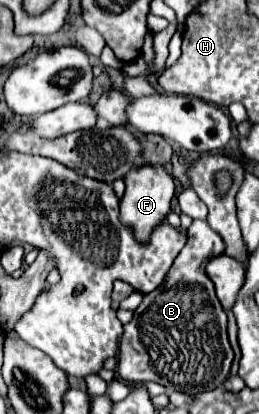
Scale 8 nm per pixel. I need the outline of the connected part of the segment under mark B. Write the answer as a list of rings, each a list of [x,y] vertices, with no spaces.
[[[194,220],[188,228],[188,242],[178,254],[172,272],[168,278],[144,296],[142,304],[134,310],[134,318],[124,326],[124,334],[120,340],[120,354],[118,354],[118,374],[122,380],[132,384],[142,382],[158,382],[170,390],[184,392],[184,394],[200,394],[204,390],[214,390],[224,384],[230,376],[230,366],[234,360],[228,332],[226,332],[226,314],[220,302],[204,302],[214,298],[214,284],[204,272],[204,264],[212,258],[212,254],[224,254],[224,240],[218,232],[214,232],[206,222]]]

